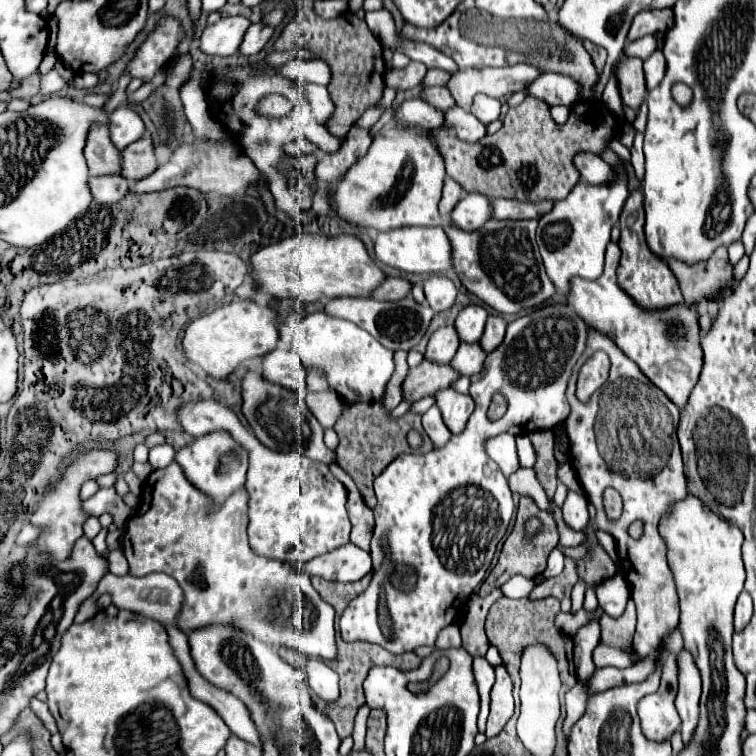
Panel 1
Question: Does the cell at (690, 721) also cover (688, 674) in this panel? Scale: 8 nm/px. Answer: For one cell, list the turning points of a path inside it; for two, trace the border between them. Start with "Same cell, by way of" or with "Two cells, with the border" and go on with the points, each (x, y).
Same cell, by way of (692, 719)

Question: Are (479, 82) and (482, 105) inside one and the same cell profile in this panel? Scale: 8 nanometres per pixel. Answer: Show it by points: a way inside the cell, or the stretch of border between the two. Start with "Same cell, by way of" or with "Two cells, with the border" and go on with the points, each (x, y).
Two cells, with the border (470, 110), (473, 99), (478, 94), (488, 95), (489, 97), (504, 101)

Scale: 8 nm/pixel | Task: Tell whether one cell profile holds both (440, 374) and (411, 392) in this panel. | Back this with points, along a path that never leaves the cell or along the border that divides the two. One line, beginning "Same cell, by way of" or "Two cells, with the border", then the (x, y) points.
Same cell, by way of (422, 378)

